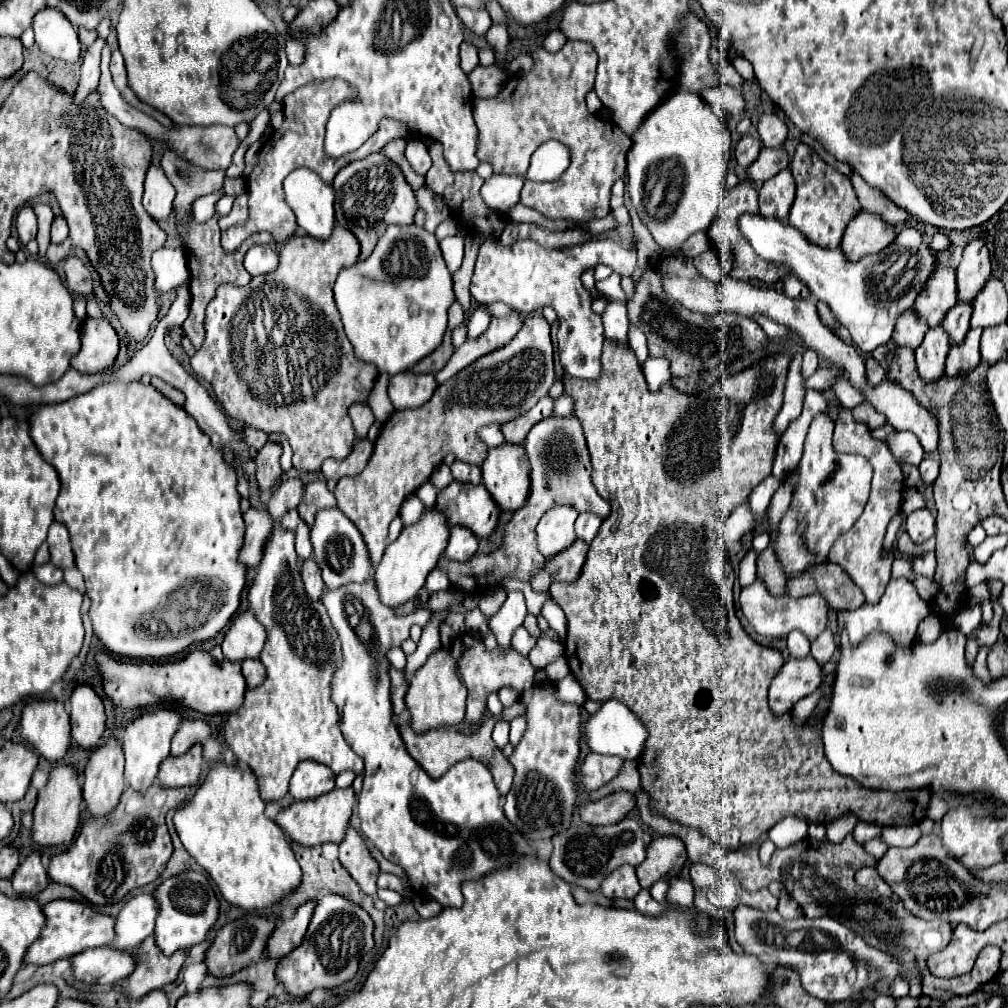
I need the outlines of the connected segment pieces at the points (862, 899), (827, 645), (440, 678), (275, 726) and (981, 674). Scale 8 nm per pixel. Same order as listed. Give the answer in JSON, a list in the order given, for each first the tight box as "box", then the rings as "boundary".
[{"box":[634,789,950,969],"boundary":[[[638,789],[634,793],[634,799],[636,799],[636,809],[638,809],[642,823],[646,827],[650,827],[656,835],[680,837],[686,845],[688,859],[692,863],[704,863],[704,865],[716,867],[720,871],[722,869],[732,871],[746,891],[764,889],[774,879],[778,879],[778,881],[788,879],[788,893],[790,893],[792,899],[798,901],[798,905],[804,909],[804,915],[808,919],[816,919],[816,917],[822,917],[822,915],[834,915],[844,925],[848,925],[854,931],[858,931],[860,935],[864,935],[864,939],[870,945],[872,943],[882,945],[888,951],[894,951],[896,945],[898,945],[898,949],[908,947],[908,949],[914,951],[920,969],[924,969],[926,959],[930,955],[944,949],[950,941],[950,925],[948,923],[922,921],[922,919],[914,917],[912,913],[904,911],[904,907],[898,901],[884,901],[880,895],[856,885],[854,873],[862,867],[874,867],[876,859],[872,855],[864,853],[862,845],[858,845],[852,835],[848,835],[838,845],[834,845],[826,839],[822,839],[822,841],[802,839],[802,841],[798,841],[798,843],[794,843],[786,849],[776,849],[772,853],[770,865],[762,865],[762,861],[758,857],[758,849],[740,849],[740,851],[726,853],[726,851],[722,851],[722,847],[718,843],[710,841],[706,835],[702,835],[696,829],[680,825],[676,821],[668,821],[664,817],[650,815],[650,799],[642,789]]]},{"box":[812,629,836,665],"boundary":[[[828,629],[816,641],[812,641],[812,657],[822,665],[832,657],[834,651],[836,651],[836,643],[834,643],[834,637]]]},{"box":[406,649,468,731],"boundary":[[[446,649],[434,651],[418,669],[406,693],[406,705],[412,715],[412,729],[428,731],[428,727],[452,727],[462,723],[466,713],[466,695],[468,691],[456,671],[456,661],[452,659],[452,655]]]},{"box":[226,523,364,801],"boundary":[[[276,523],[266,543],[248,601],[268,633],[260,655],[260,661],[266,665],[266,681],[260,687],[248,689],[244,705],[230,715],[226,723],[226,743],[232,747],[236,759],[246,763],[258,777],[260,797],[264,801],[280,801],[288,793],[292,771],[306,759],[330,767],[336,775],[346,769],[358,775],[364,763],[352,747],[348,747],[340,731],[336,703],[332,703],[332,675],[344,661],[340,637],[324,605],[304,595],[300,563],[294,551],[294,533],[282,529],[280,523]]]},{"box":[972,647,990,683],"boundary":[[[982,647],[982,649],[978,651],[978,657],[976,657],[974,665],[972,665],[974,677],[982,679],[982,683],[990,683],[990,675],[988,675],[988,669],[986,669],[986,655],[988,655],[988,651],[990,651],[988,647]]]}]

